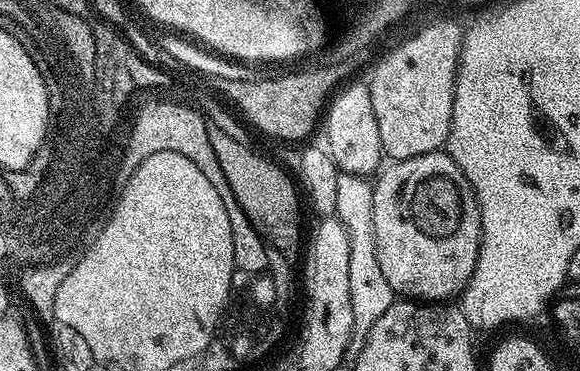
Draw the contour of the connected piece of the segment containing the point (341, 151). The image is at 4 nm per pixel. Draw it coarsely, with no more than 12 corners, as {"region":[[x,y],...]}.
{"region":[[366,84],[325,110],[325,147],[340,174],[367,179],[385,161]]}

